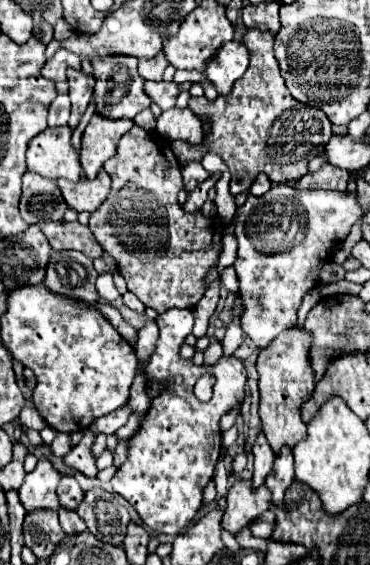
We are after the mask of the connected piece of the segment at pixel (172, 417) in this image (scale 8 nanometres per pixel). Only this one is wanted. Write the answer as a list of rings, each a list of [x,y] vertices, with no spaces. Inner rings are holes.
[[[172,308],[160,314],[156,323],[159,339],[154,356],[146,364],[146,374],[150,380],[168,380],[170,386],[152,400],[142,426],[130,439],[126,462],[112,478],[112,488],[138,510],[146,526],[154,532],[176,536],[190,526],[192,518],[202,508],[202,490],[210,482],[214,464],[222,452],[218,422],[222,414],[242,406],[246,368],[234,356],[228,360],[220,358],[214,366],[194,366],[190,360],[178,356],[184,338],[193,329],[192,310]],[[202,374],[212,374],[216,378],[210,402],[200,402],[192,390]]]

